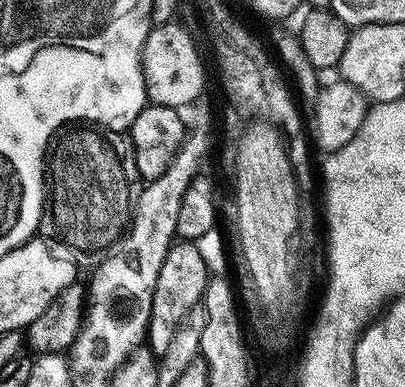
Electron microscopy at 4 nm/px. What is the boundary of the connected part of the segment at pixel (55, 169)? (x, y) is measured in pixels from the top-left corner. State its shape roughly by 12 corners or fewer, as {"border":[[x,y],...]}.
{"border":[[85,127],[47,161],[53,221],[75,249],[126,232],[124,169]]}

